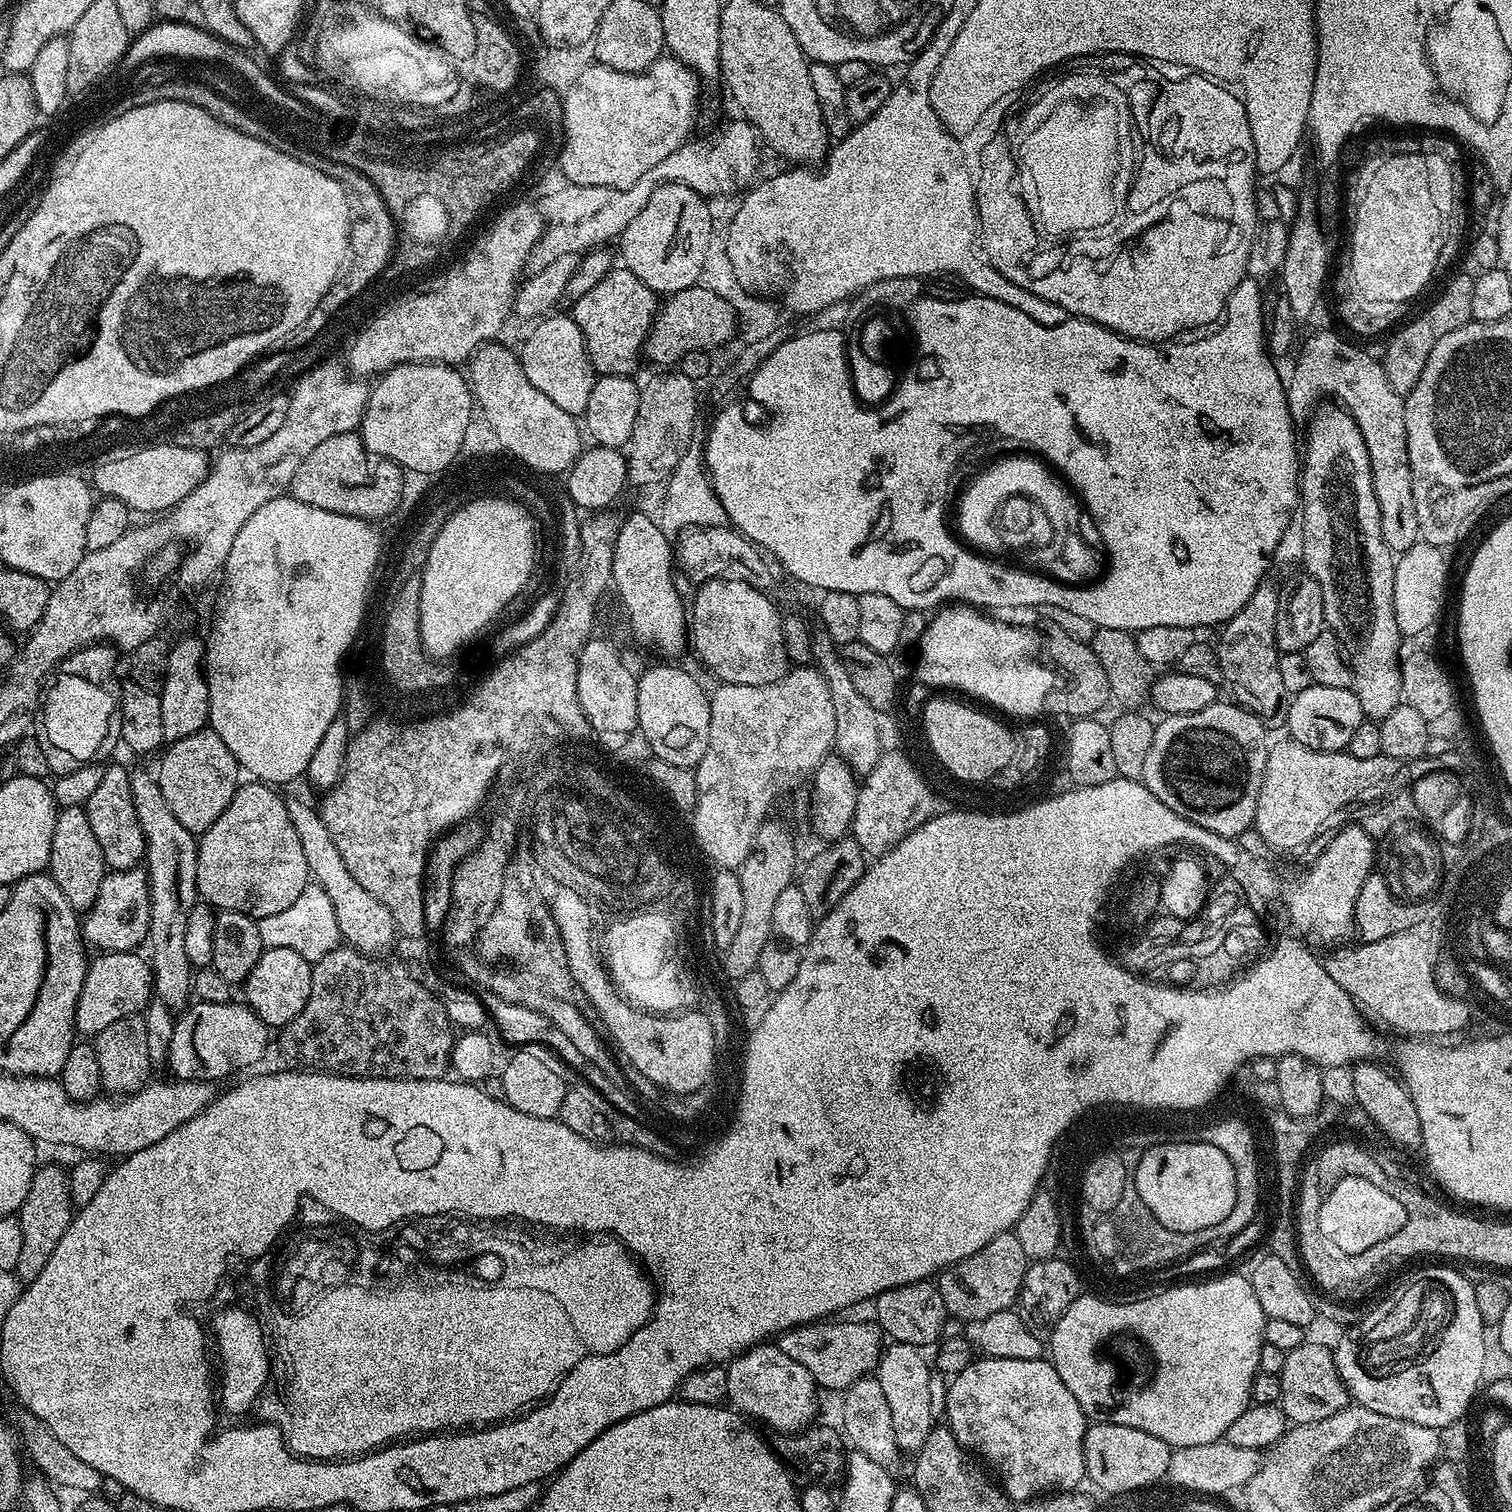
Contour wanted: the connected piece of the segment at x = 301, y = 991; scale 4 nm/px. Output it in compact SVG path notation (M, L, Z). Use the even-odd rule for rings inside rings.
M265 948L254 970L250 970L248 979L242 985L243 999L253 1012L264 1019L269 1029L279 1030L298 1018L298 1014L302 1014L310 998L311 977L312 964L302 958L302 954L294 954L294 950L285 948Z

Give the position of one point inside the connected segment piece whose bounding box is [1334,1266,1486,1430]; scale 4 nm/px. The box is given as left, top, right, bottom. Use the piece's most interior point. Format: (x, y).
(1437, 1393)

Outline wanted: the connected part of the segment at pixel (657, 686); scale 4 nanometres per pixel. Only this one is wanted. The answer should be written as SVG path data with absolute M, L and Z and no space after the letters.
M660 662L657 668L648 668L639 673L636 689L638 690L638 732L646 743L652 747L651 755L657 760L665 760L667 764L695 769L702 754L706 754L706 746L710 738L710 696L704 688L688 672L680 668L671 668L671 663Z

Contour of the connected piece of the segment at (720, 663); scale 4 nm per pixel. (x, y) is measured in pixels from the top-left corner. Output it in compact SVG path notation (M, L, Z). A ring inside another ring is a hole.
M706 580L699 585L700 588L696 592L696 601L690 604L690 640L696 644L696 652L700 655L700 660L717 676L717 681L726 684L741 684L742 686L758 686L759 684L773 684L776 680L781 680L784 673L789 671L790 661L786 654L786 646L784 645L784 635L782 634L782 626L780 625L781 613L776 613L776 608L771 599L765 593L758 591L754 586L750 586L741 580Z

